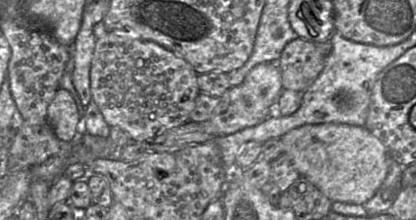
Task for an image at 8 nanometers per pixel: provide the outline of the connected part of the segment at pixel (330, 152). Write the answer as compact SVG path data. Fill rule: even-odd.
M306 124L279 138L293 166L332 202L364 204L384 182L390 165L385 146L365 126Z

